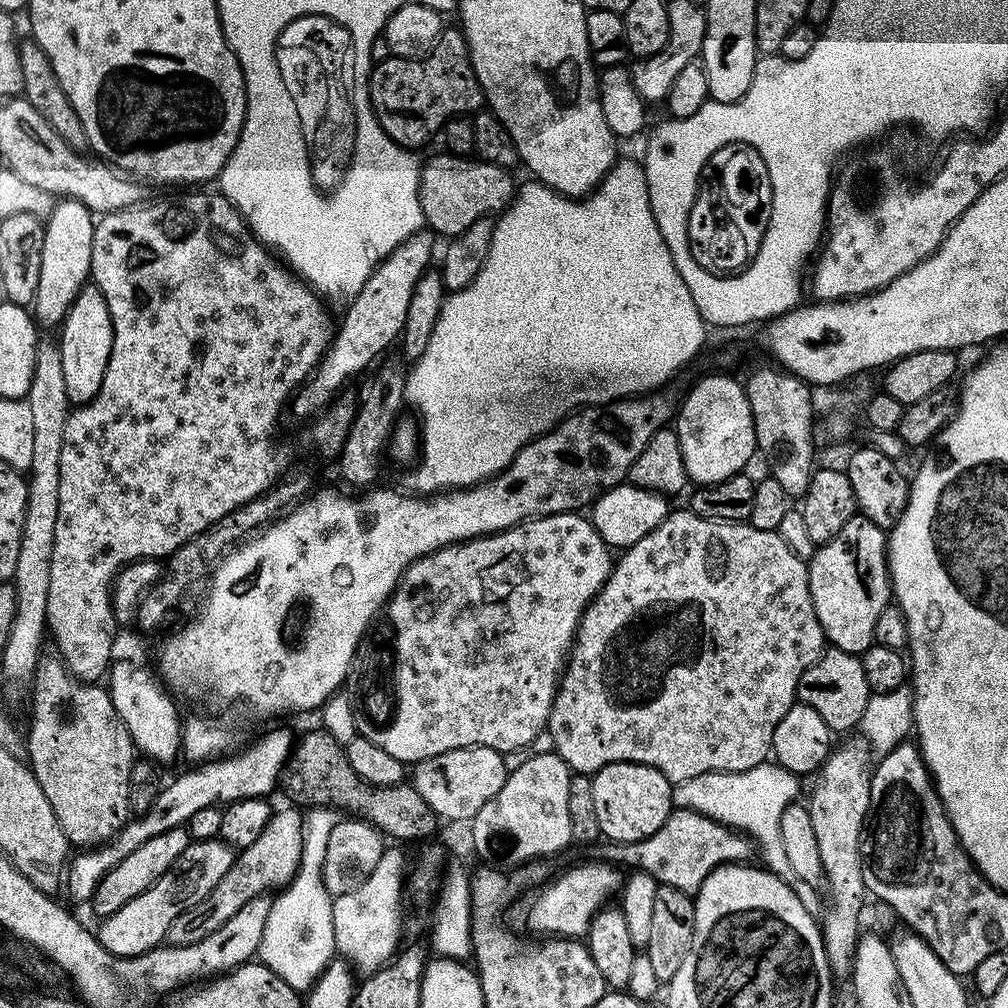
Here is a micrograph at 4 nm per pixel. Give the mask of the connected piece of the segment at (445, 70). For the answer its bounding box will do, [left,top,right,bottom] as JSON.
[368,26,485,150]

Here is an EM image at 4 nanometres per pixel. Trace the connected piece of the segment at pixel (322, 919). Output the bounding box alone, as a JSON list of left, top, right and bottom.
[257,806,341,991]

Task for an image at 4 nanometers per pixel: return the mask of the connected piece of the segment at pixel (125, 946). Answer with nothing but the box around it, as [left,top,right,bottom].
[99,838,234,958]

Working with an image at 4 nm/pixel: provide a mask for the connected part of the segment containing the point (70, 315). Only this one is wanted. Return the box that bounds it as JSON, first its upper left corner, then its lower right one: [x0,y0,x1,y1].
[58,286,112,405]

